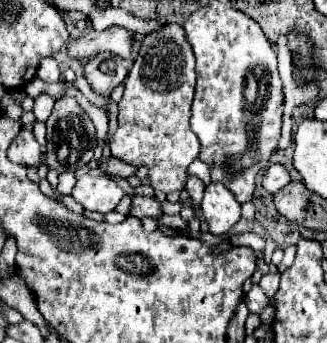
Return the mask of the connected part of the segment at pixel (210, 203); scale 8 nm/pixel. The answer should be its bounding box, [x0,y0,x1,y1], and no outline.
[201,183,241,235]

